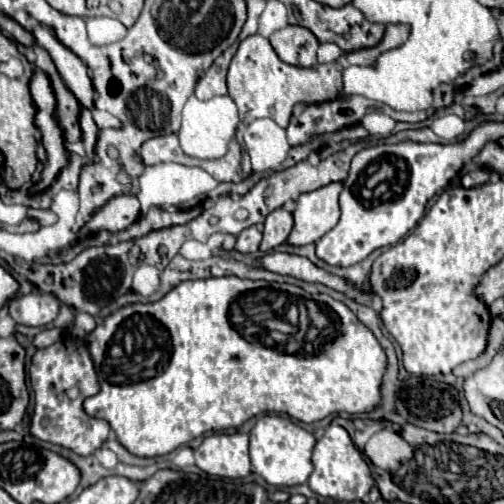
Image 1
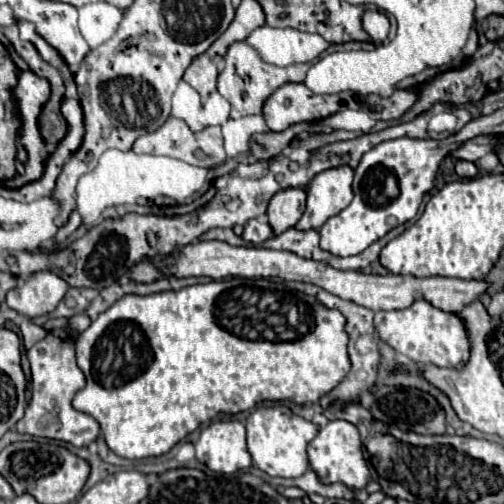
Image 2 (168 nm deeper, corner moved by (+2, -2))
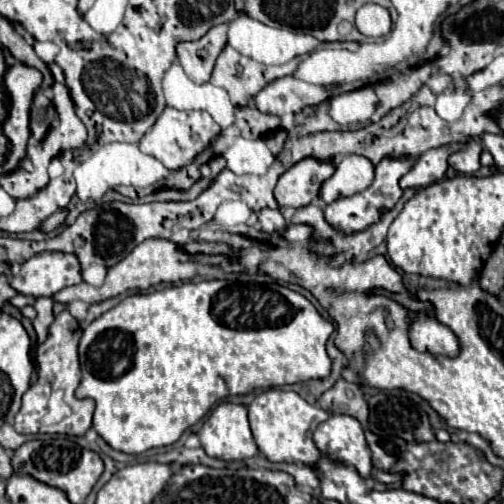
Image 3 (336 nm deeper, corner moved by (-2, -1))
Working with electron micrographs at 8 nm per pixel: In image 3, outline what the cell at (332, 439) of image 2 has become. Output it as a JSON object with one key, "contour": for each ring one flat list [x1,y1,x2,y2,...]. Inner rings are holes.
{"contour":[[331,415,315,429,313,441,331,461,353,465,363,479,371,475,371,453,361,423,355,417]]}

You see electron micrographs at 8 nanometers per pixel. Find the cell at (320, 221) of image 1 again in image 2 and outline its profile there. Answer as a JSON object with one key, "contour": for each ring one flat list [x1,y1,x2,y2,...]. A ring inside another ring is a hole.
{"contour":[[335,166,323,170,307,186,307,208,295,228,321,228,323,222,339,214,353,200,353,168]]}

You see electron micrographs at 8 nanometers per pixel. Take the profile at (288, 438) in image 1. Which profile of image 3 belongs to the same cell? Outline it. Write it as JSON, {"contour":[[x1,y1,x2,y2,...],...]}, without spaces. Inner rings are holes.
{"contour":[[267,389,255,397,249,405,249,425,259,447,259,453,265,455,271,463,301,463,313,467,319,459,319,449,313,443,313,431,319,423,325,421,325,411,309,405,293,391]]}

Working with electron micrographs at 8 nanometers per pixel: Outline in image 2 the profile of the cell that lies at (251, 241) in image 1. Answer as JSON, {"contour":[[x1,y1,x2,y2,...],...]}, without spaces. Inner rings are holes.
{"contour":[[253,218,253,220,249,220,247,224,245,224,245,232,243,232,243,238,245,238,245,242,251,242,251,244,255,244,255,246,261,246,267,238,271,238,273,236,273,228,269,226,269,222,259,222,257,218]]}

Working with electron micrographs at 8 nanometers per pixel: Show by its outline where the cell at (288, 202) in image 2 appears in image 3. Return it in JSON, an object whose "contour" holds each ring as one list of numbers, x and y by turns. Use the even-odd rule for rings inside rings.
{"contour":[[313,157,299,161,297,165,293,165,293,169,279,177,279,183,275,187,275,201,279,203,279,209,307,207,317,197,321,183,331,175,331,163,321,163]]}

